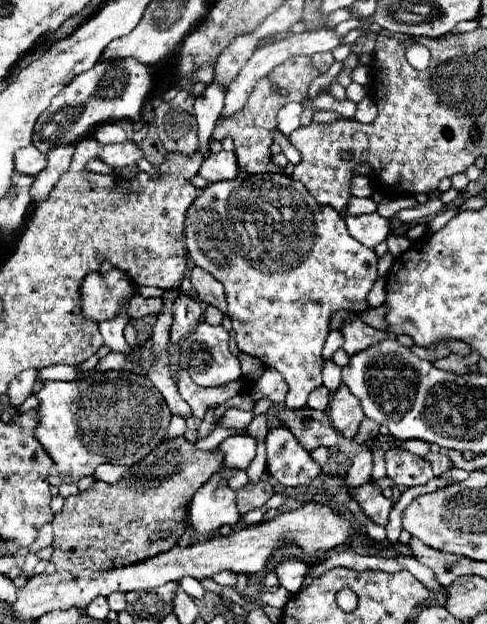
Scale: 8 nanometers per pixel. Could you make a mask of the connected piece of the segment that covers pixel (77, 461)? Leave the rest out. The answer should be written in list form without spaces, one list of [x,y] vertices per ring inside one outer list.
[[[127,370],[97,372],[75,382],[45,382],[37,398],[39,426],[35,436],[55,460],[49,476],[53,486],[77,484],[103,462],[137,464],[163,440],[171,420],[169,406],[149,378]]]

